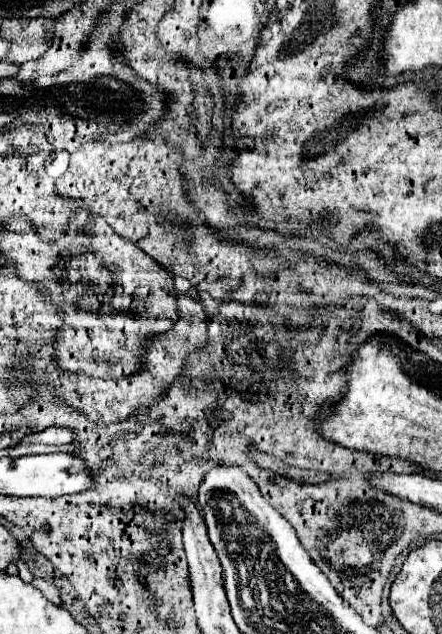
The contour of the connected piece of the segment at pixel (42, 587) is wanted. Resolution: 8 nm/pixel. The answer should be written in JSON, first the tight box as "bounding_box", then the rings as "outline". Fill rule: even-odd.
{"bounding_box":[32,578,62,606],"outline":[[[34,578],[34,580],[32,580],[32,586],[38,588],[48,602],[52,602],[54,606],[62,606],[60,592],[58,592],[58,588],[56,588],[50,580],[46,580],[46,578]]]}

